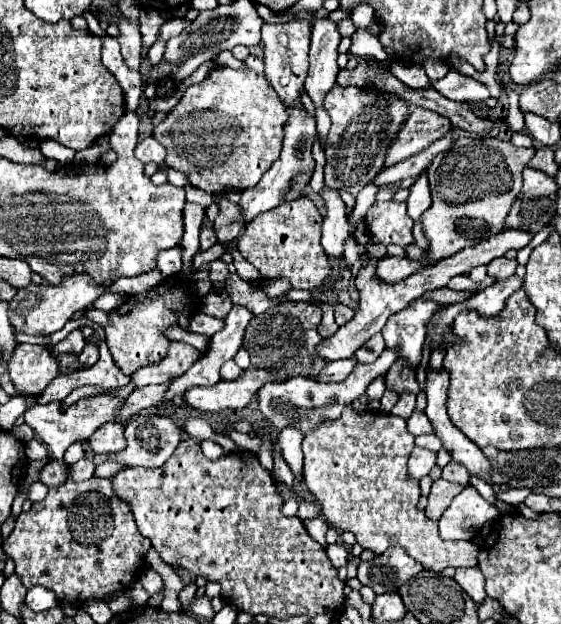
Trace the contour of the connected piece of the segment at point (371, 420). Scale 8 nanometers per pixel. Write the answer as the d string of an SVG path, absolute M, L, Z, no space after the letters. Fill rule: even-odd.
M346 403L342 415L334 421L326 419L316 429L312 429L302 443L304 449L304 481L306 487L314 493L316 501L324 511L324 519L328 525L338 531L350 531L356 535L358 545L364 549L382 555L388 547L400 545L410 553L416 561L424 565L424 569L440 573L446 567L474 567L478 565L478 545L472 541L444 541L438 533L438 523L428 519L424 511L416 507L420 489L418 481L408 477L408 457L414 449L414 435L406 429L406 421L392 413L378 411L354 411L352 403Z

